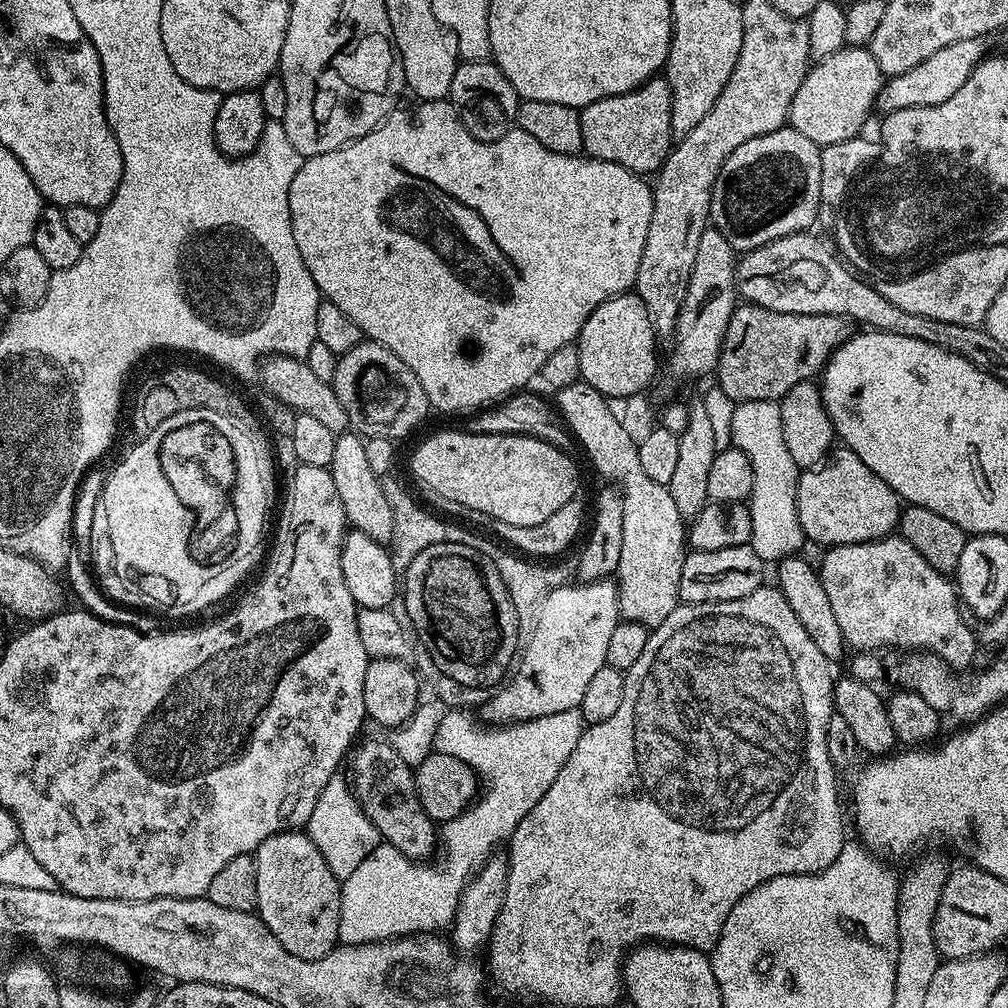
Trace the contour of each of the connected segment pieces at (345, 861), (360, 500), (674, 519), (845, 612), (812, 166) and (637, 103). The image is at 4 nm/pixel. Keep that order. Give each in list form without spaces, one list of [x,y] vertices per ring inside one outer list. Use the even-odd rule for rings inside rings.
[[[337,774],[322,790],[318,798],[318,806],[314,806],[314,814],[310,814],[306,825],[308,837],[318,846],[318,854],[326,860],[326,866],[335,874],[336,879],[343,881],[354,874],[354,870],[362,863],[362,858],[370,854],[376,845],[381,843],[380,831],[366,818],[362,806],[356,800],[356,793],[352,791],[349,781]]]
[[[349,430],[337,435],[330,471],[334,478],[334,490],[338,490],[338,498],[342,498],[342,510],[346,514],[349,525],[355,531],[387,545],[392,539],[394,514],[390,510],[390,502],[386,502],[386,494],[382,494],[380,477],[374,474],[374,470],[370,470],[364,440],[355,431]]]
[[[577,382],[566,386],[561,392],[555,393],[554,403],[564,418],[569,432],[576,437],[576,443],[588,455],[592,468],[600,476],[605,476],[605,481],[618,483],[618,491],[624,497],[622,502],[622,558],[618,558],[618,566],[614,573],[616,597],[623,619],[638,622],[651,630],[657,628],[681,603],[680,579],[682,566],[686,555],[686,520],[678,514],[678,506],[674,506],[674,498],[670,498],[667,484],[653,482],[646,478],[642,470],[642,462],[638,462],[638,444],[628,433],[629,425],[619,421],[610,414],[607,406],[608,397],[604,396],[594,386]]]
[[[893,534],[883,536],[881,540],[871,540],[870,542],[862,542],[861,544],[834,544],[825,552],[828,553],[825,554],[824,561],[818,564],[820,581],[822,582],[822,587],[826,589],[826,594],[830,598],[830,607],[834,609],[834,618],[838,621],[838,627],[842,629],[845,645],[847,645],[849,649],[880,650],[880,647],[885,644],[885,649],[888,650],[923,650],[925,652],[933,652],[935,656],[942,658],[949,669],[967,669],[964,667],[976,656],[978,641],[973,625],[968,625],[967,622],[960,617],[962,608],[958,603],[956,585],[945,573],[934,570],[934,566],[930,566],[930,562],[926,562],[926,558],[922,558],[922,554],[918,554],[918,550],[914,550],[914,546],[910,546],[910,542],[906,542],[898,534]]]
[[[791,126],[774,130],[770,134],[762,134],[758,138],[750,138],[750,142],[742,142],[730,158],[722,166],[718,178],[714,182],[712,201],[710,202],[711,227],[716,228],[730,242],[730,246],[738,254],[752,252],[758,246],[766,246],[786,234],[806,232],[817,223],[820,214],[820,187],[822,186],[822,162],[820,148],[806,134],[796,131]]]
[[[653,78],[642,86],[630,90],[626,94],[618,94],[610,98],[602,98],[598,102],[590,102],[585,108],[579,109],[582,122],[583,155],[592,156],[595,160],[614,162],[626,170],[637,174],[659,173],[664,159],[674,147],[674,137],[670,126],[670,106],[672,95],[667,79]]]

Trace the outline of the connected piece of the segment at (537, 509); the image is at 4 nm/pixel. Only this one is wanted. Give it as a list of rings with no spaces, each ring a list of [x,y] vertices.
[[[461,430],[440,432],[422,441],[412,456],[412,472],[430,491],[436,492],[437,497],[450,498],[450,502],[458,502],[461,509],[481,512],[489,521],[506,522],[510,526],[538,526],[538,522],[546,522],[550,514],[578,495],[580,472],[572,459],[569,453],[533,436],[474,434]]]

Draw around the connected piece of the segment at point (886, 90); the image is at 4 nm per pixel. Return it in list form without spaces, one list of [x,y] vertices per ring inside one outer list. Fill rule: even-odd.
[[[983,36],[962,38],[962,42],[942,46],[942,50],[937,50],[930,54],[930,58],[918,62],[918,66],[906,70],[906,74],[887,77],[884,85],[880,87],[875,111],[887,114],[903,108],[938,106],[946,102],[946,98],[951,98],[966,83],[966,78],[970,78],[970,74],[983,62],[985,56],[989,55],[988,42]]]

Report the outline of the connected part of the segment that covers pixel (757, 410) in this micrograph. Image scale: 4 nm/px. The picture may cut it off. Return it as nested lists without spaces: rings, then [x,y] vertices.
[[[774,400],[739,402],[730,422],[731,447],[742,450],[750,458],[750,470],[754,470],[752,495],[747,501],[752,539],[750,547],[765,562],[779,562],[795,556],[806,544],[802,526],[798,522],[798,478],[802,469],[790,458],[786,438],[782,438],[782,410]]]

